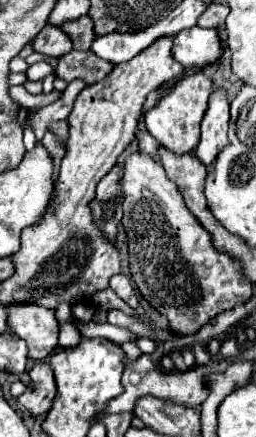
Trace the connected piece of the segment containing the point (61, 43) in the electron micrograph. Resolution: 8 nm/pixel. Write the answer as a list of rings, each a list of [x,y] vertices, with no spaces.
[[[47,24],[33,40],[33,46],[35,46],[35,52],[41,52],[45,56],[51,56],[51,58],[59,58],[67,52],[73,50],[73,42],[67,34],[61,32],[59,26],[53,26],[53,24]]]

